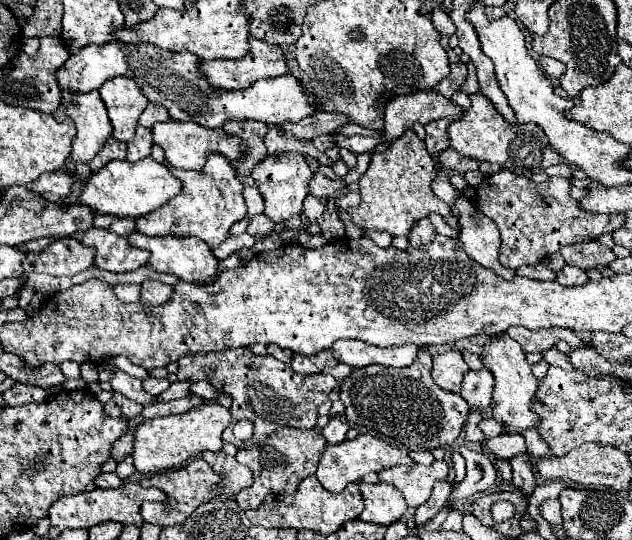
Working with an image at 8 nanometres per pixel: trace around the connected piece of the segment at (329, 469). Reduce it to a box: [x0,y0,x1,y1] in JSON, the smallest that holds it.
[315,434,413,492]

